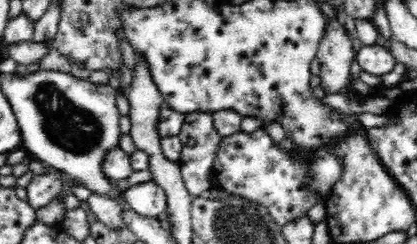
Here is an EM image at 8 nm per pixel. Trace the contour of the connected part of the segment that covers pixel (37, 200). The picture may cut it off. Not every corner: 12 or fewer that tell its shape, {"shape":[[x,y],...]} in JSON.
{"shape":[[47,169],[27,185],[31,207],[47,205],[71,183],[57,169]]}

